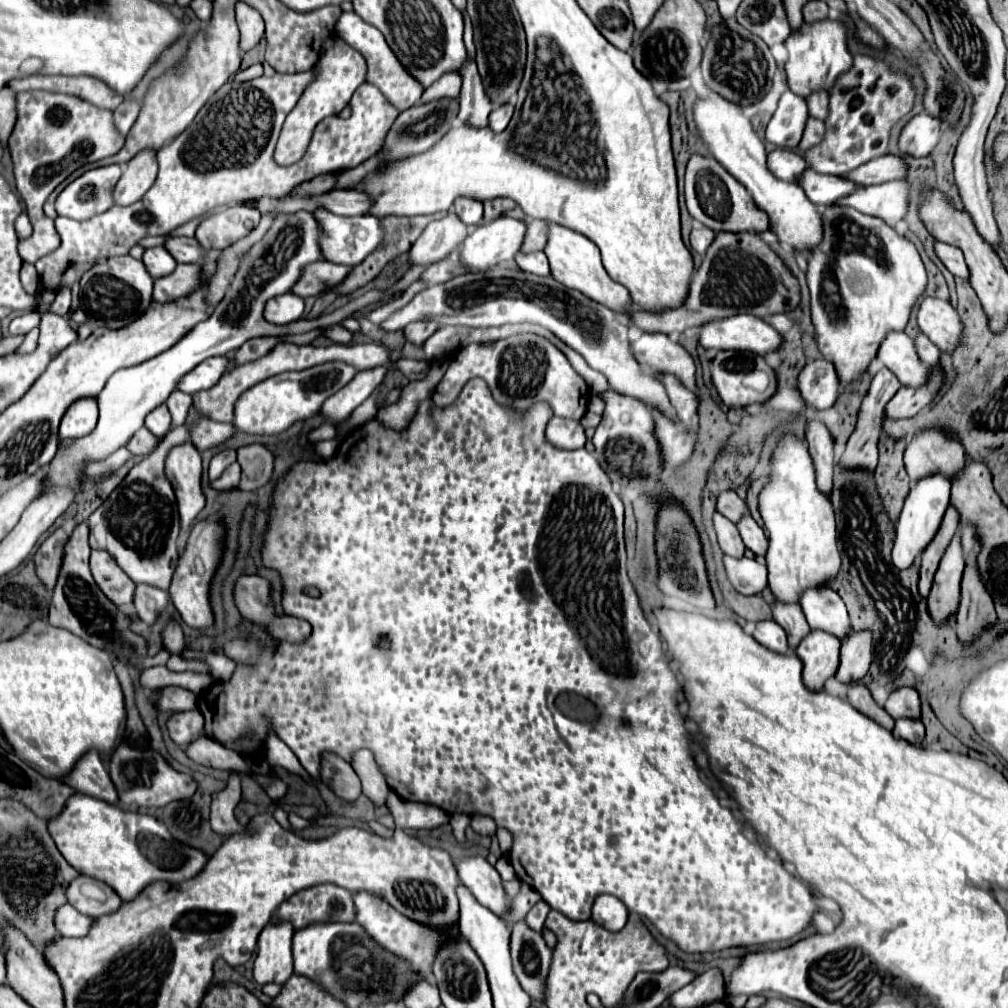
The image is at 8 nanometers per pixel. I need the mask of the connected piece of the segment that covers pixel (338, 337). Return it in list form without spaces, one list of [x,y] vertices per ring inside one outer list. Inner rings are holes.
[[[333,326],[331,330],[325,332],[325,336],[329,336],[333,342],[339,342],[339,344],[349,344],[353,338],[353,334],[343,326]]]

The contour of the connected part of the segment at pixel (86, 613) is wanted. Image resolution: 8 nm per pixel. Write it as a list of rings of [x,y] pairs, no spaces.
[[[83,522],[79,524],[73,534],[69,536],[67,548],[65,548],[65,560],[59,572],[59,580],[57,586],[53,590],[53,598],[51,598],[51,610],[49,610],[49,622],[57,628],[65,628],[69,632],[73,632],[75,636],[83,638],[85,642],[89,642],[91,646],[109,652],[113,658],[117,660],[125,660],[125,662],[133,662],[133,666],[143,672],[145,668],[153,666],[153,660],[147,652],[147,640],[139,634],[135,634],[129,626],[131,626],[131,616],[123,614],[95,584],[93,576],[91,576],[91,568],[89,568],[89,526]]]

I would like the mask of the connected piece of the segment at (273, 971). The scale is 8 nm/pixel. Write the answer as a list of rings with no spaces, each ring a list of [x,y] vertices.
[[[271,920],[257,938],[257,958],[253,966],[253,978],[263,986],[267,982],[285,984],[293,974],[291,958],[293,926],[289,922]]]

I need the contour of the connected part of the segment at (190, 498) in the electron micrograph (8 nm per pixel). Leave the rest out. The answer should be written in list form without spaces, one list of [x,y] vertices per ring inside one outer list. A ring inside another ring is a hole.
[[[189,442],[183,446],[177,446],[169,452],[165,462],[165,472],[173,484],[177,504],[179,504],[179,516],[181,516],[181,544],[185,544],[191,526],[197,518],[197,514],[205,508],[205,496],[201,490],[201,454],[197,448]]]

